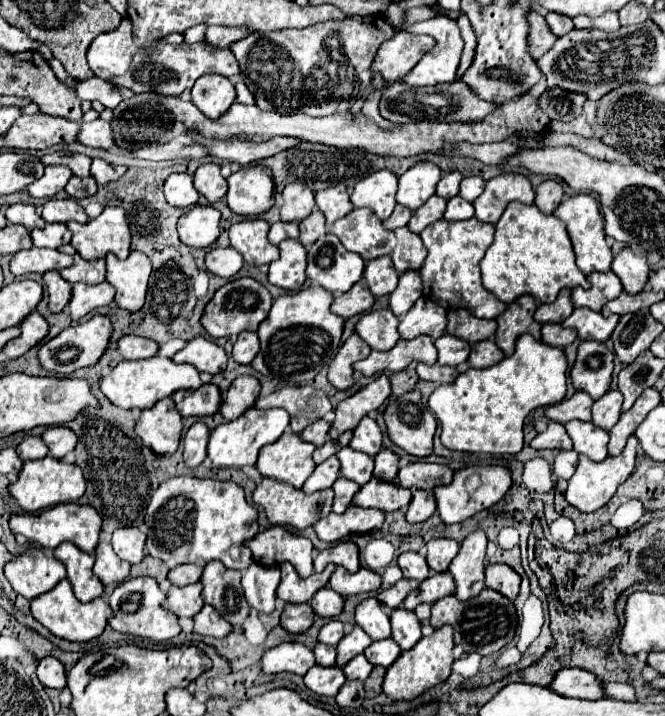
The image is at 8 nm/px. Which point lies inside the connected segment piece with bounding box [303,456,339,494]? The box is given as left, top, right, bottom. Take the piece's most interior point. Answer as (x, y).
(325, 474)

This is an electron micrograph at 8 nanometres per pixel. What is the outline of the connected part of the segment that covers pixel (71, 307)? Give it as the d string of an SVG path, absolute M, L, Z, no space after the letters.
M77 282L77 284L73 284L73 296L67 304L67 312L77 322L93 308L107 306L113 300L113 296L115 296L115 288L109 282L101 282L97 286Z

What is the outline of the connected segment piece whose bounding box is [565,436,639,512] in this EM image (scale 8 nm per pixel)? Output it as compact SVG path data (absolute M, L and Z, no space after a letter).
M629 436L625 450L623 450L619 456L615 456L615 458L607 456L607 458L601 460L601 462L593 462L593 460L589 460L587 456L581 456L581 454L579 454L577 470L575 470L575 474L573 474L571 480L569 480L569 486L567 486L567 492L565 492L565 500L567 500L571 506L575 506L577 510L581 510L581 512L593 512L593 510L603 508L603 506L611 500L611 496L615 494L617 486L623 484L623 482L633 474L633 470L635 470L637 446L639 446L639 440L637 440L635 436Z

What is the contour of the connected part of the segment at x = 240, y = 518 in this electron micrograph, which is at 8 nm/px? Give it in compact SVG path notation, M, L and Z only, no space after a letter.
M191 476L165 480L157 488L147 506L145 526L149 554L171 566L219 560L227 568L241 572L253 562L243 542L253 538L259 530L257 510L245 500L245 492L239 484L233 480L199 480Z

